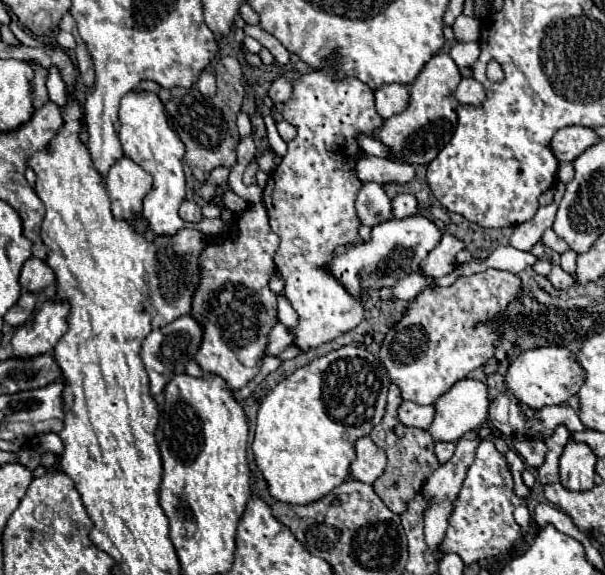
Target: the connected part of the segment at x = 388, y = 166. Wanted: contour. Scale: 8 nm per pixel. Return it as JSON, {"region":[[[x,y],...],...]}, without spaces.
{"region":[[[360,153],[360,159],[356,163],[356,175],[360,181],[368,183],[400,183],[404,185],[404,179],[414,179],[414,167],[412,165],[402,165],[402,163],[394,163],[390,159],[380,159],[380,157],[372,157],[368,153]]]}

